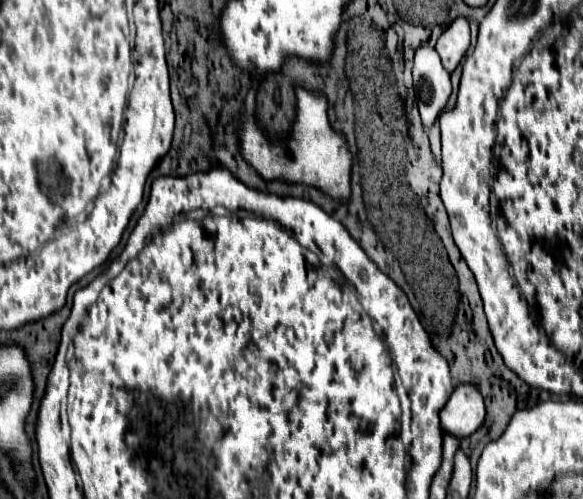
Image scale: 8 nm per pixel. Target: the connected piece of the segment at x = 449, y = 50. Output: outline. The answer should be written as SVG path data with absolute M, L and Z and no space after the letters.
M457 18L437 40L437 54L447 72L453 72L455 66L461 62L469 48L469 22L465 18Z

